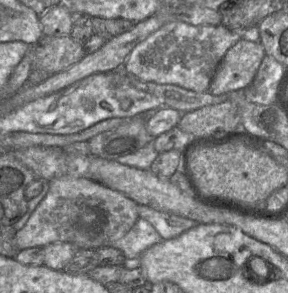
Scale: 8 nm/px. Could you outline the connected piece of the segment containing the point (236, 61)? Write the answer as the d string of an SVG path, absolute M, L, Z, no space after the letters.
M241 38L226 52L208 91L213 95L221 95L245 89L253 81L265 55L260 42Z

